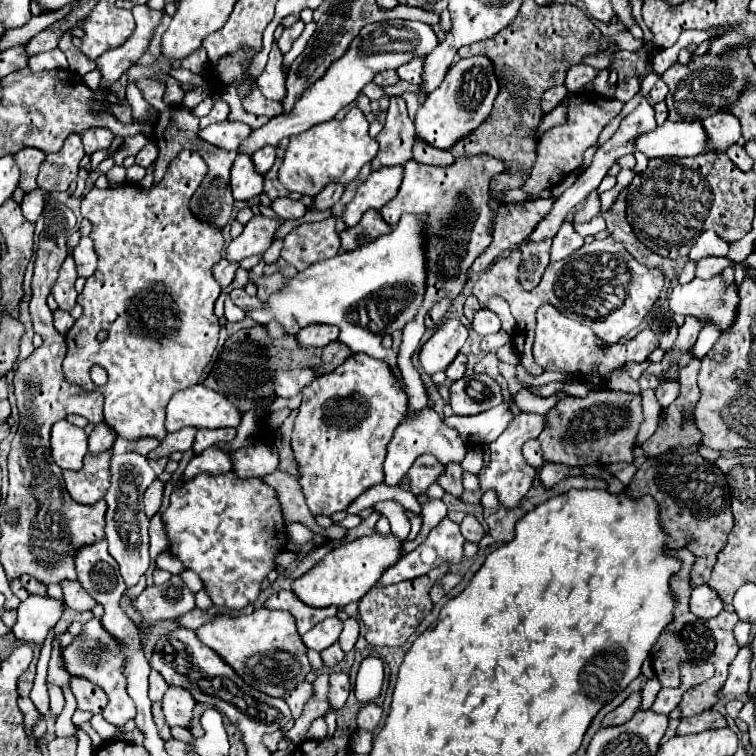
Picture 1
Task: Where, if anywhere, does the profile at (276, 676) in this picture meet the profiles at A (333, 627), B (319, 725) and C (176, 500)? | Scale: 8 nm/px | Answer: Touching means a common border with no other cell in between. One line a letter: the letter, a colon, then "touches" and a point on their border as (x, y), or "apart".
A: touches (303, 642)
B: apart
C: touches (231, 611)

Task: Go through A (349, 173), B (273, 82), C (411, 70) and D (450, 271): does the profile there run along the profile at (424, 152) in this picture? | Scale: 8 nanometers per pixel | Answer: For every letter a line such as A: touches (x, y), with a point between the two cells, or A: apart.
A: apart
B: apart
C: apart
D: touches (433, 165)

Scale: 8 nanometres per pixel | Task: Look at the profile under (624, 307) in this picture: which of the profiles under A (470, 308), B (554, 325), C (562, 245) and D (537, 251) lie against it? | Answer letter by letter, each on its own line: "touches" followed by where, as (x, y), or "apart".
A: touches (478, 299)
B: touches (571, 319)
C: touches (568, 255)
D: touches (518, 274)

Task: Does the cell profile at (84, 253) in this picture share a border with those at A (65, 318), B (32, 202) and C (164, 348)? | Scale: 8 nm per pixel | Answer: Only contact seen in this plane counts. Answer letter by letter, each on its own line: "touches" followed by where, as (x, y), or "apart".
A: apart
B: apart
C: touches (96, 254)

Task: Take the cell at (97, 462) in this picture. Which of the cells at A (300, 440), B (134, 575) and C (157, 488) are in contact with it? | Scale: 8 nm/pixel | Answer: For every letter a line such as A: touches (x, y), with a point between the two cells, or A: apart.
A: apart
B: touches (109, 476)
C: apart

